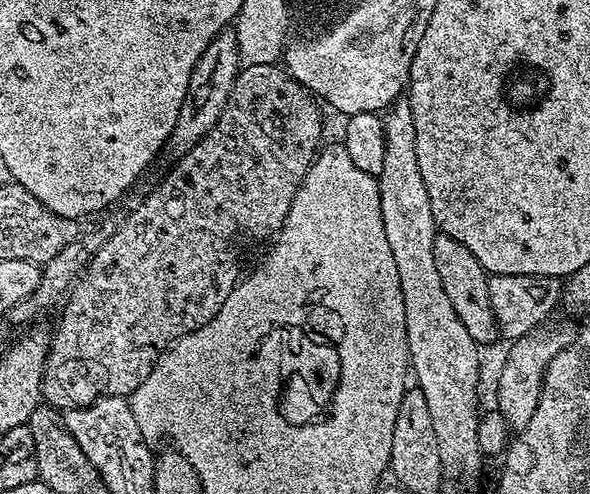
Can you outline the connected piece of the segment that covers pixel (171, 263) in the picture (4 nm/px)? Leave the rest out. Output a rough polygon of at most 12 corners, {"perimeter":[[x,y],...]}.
{"perimeter":[[240,67],[74,281],[43,400],[130,397],[274,237],[321,104]]}

